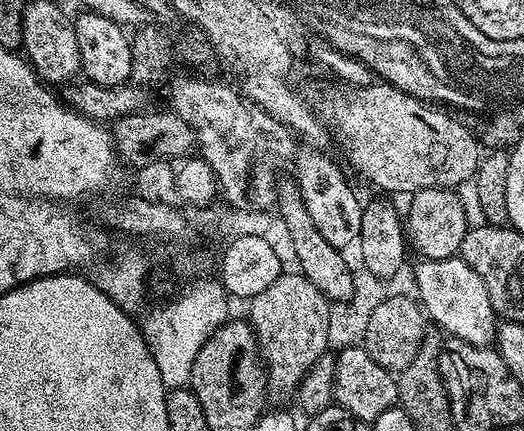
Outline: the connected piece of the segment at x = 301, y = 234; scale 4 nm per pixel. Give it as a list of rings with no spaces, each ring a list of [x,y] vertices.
[[[289,178],[281,182],[277,191],[273,193],[275,212],[286,223],[287,230],[290,231],[291,243],[293,244],[293,256],[296,268],[330,302],[349,301],[352,299],[352,281],[354,270],[345,262],[346,254],[342,250],[331,247],[323,235],[319,235],[319,227],[315,227],[315,222],[311,220],[311,215],[307,211],[307,203],[303,203],[302,193],[299,191],[296,182]]]

